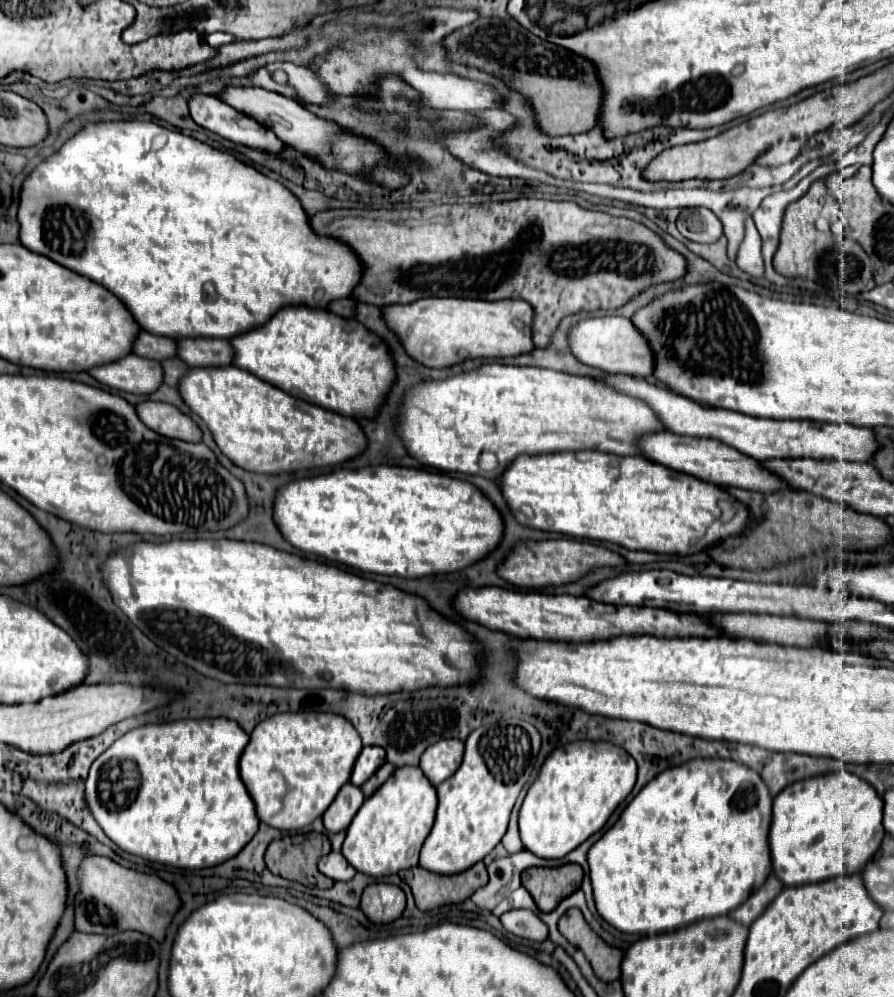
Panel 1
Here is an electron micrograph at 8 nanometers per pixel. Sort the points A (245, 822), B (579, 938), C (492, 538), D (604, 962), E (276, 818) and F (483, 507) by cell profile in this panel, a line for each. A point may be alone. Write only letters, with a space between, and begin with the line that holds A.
A
B D
C F
E

